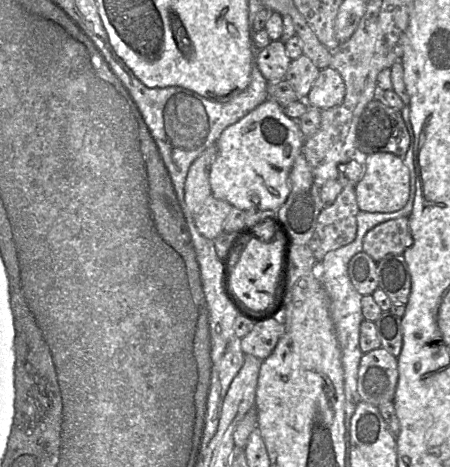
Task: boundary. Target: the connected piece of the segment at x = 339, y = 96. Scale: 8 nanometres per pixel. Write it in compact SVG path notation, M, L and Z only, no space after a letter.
M329 66L320 70L305 101L311 107L324 110L340 105L345 93L343 78L339 72Z

